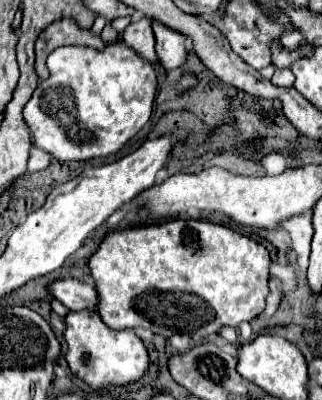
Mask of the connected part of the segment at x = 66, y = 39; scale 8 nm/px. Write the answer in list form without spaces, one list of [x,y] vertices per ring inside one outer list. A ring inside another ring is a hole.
[[[62,18],[50,24],[35,42],[35,71],[40,80],[49,78],[50,72],[46,65],[48,54],[60,46],[90,46],[90,48],[104,48],[100,34],[92,30],[82,30],[76,20]]]

